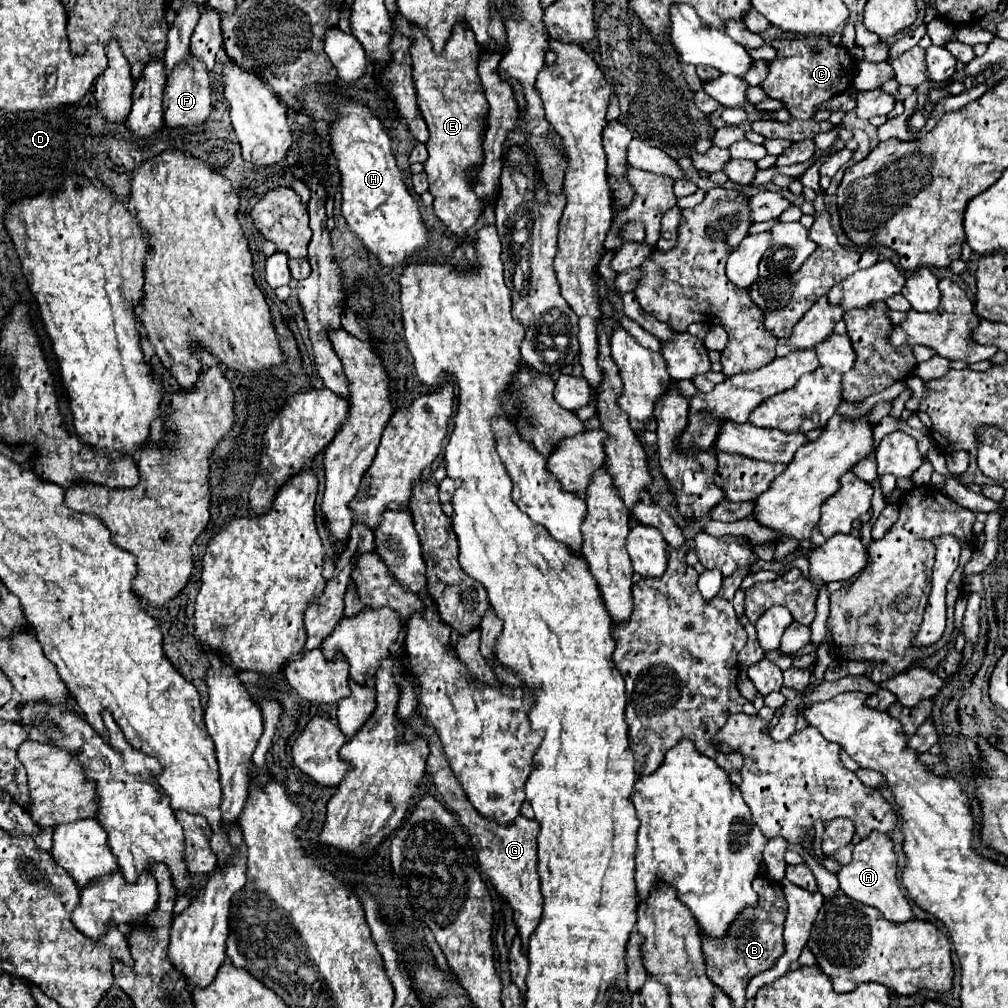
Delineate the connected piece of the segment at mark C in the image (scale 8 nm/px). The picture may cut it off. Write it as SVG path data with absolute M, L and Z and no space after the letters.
M828 37L778 39L772 43L772 47L778 51L778 55L774 61L770 61L770 73L762 83L762 89L772 99L782 101L786 109L792 113L794 121L798 123L752 123L752 131L762 133L768 139L802 141L802 139L814 139L818 133L834 129L834 125L830 125L828 121L822 121L822 123L814 121L812 119L814 109L852 85L858 73L856 61L842 47L830 45Z

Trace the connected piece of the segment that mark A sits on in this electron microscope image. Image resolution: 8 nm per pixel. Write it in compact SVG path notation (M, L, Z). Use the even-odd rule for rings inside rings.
M872 831L868 837L864 837L858 845L854 845L854 853L852 853L852 861L848 865L844 865L838 873L838 883L840 889L870 907L876 907L882 911L882 915L892 921L892 923L904 923L912 917L912 909L908 899L904 897L898 879L896 879L896 857L892 851L892 841L888 835Z

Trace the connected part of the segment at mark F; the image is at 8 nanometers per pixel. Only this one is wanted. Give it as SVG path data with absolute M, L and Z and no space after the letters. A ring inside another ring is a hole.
M188 57L188 65L182 65L180 69L174 69L172 77L166 81L164 89L164 123L166 127L196 127L206 123L210 117L210 83L208 83L208 69L200 65L194 57Z

